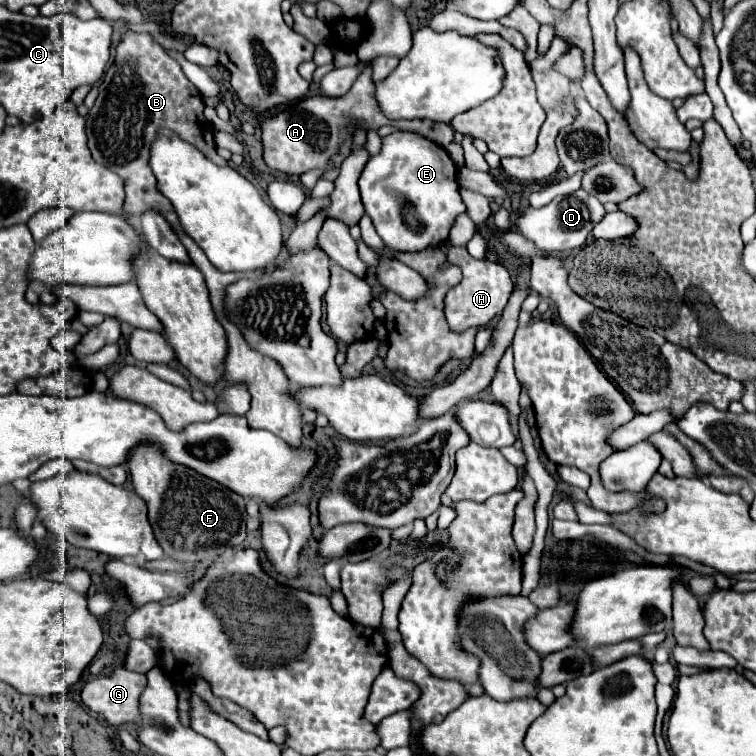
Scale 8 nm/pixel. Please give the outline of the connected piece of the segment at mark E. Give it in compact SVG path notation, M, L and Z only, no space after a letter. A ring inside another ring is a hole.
M410 131L384 137L382 151L370 157L360 175L360 193L364 209L388 249L414 253L448 239L456 215L466 211L458 193L456 175L458 167L446 149L434 141Z

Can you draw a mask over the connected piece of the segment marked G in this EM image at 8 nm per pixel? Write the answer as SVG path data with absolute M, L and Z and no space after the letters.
M116 667L112 673L94 677L84 685L82 703L90 711L102 715L114 727L120 727L124 723L138 723L140 721L140 695L142 695L144 687L146 687L146 677L144 675L126 671L122 667Z

